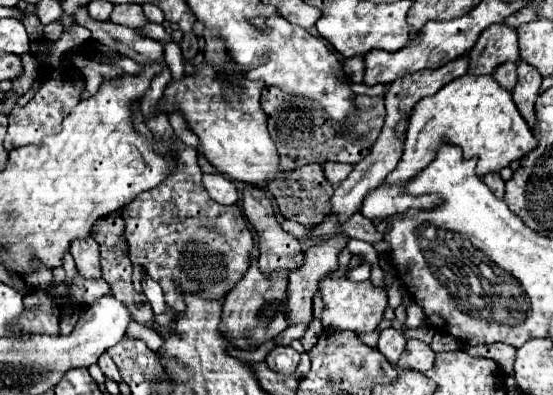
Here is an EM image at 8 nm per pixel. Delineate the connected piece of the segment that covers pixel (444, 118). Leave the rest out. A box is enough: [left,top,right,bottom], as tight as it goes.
[361,74,537,222]

